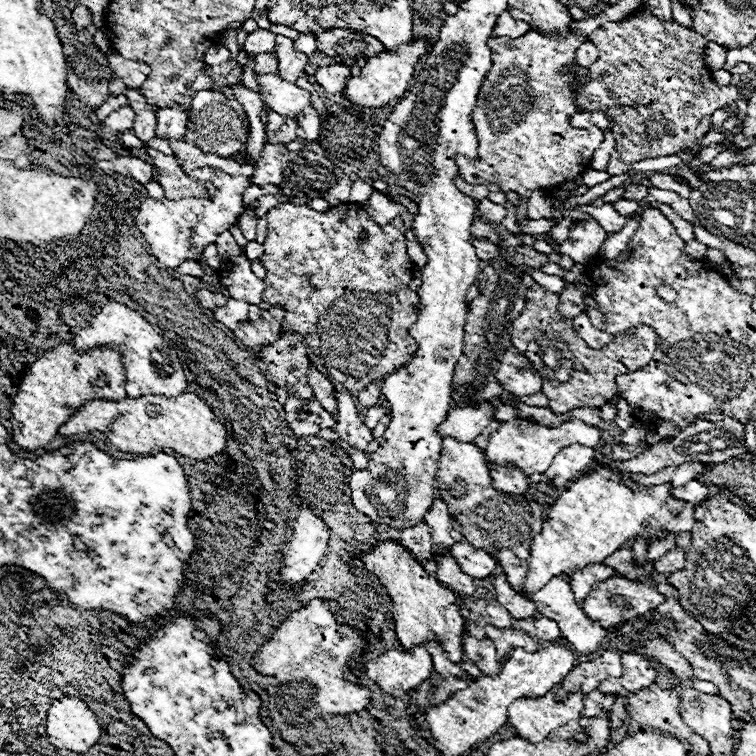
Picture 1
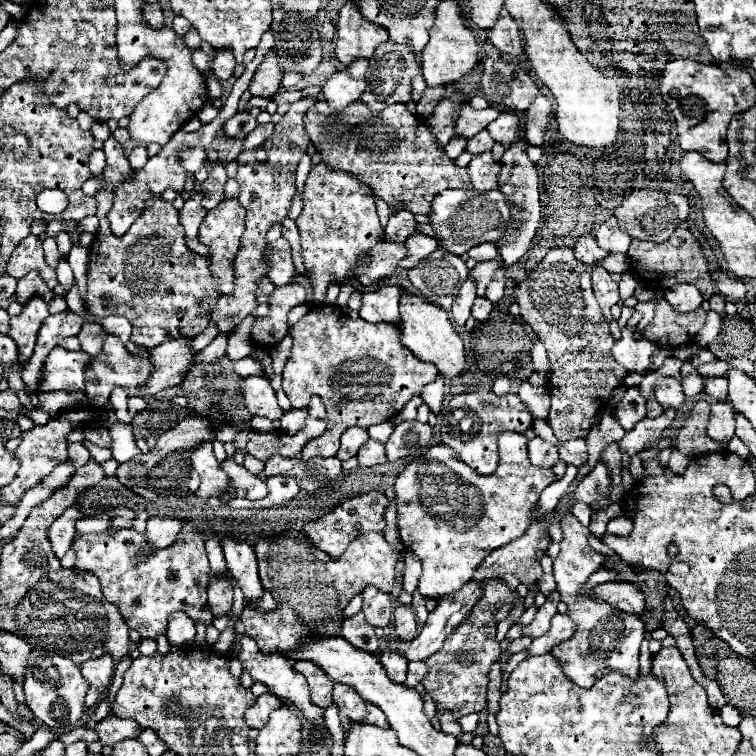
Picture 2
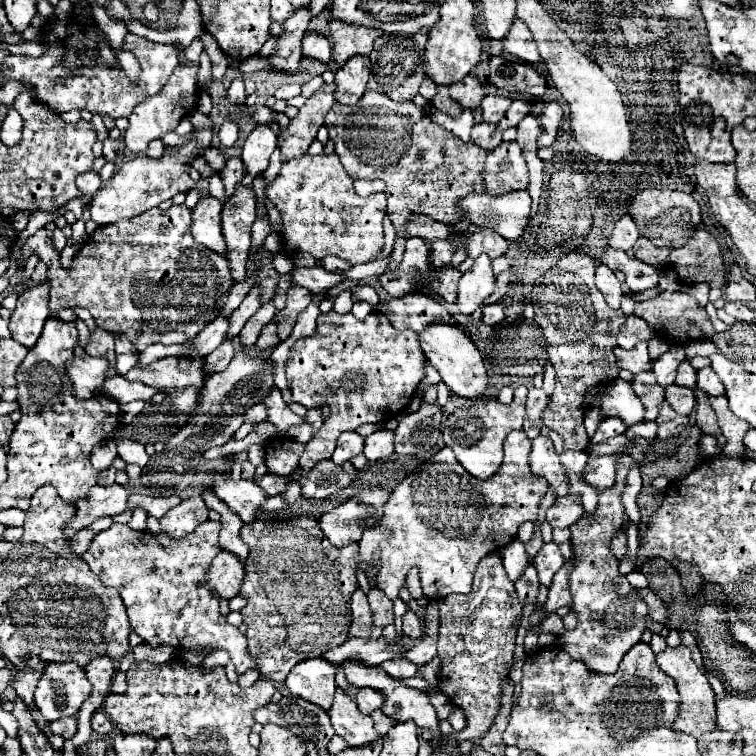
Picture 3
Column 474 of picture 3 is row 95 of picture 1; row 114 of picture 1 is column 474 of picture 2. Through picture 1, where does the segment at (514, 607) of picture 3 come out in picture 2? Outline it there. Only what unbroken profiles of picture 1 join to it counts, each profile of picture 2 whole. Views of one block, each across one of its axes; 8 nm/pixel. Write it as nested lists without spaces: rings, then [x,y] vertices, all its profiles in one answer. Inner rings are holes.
[[[490,580],[490,584],[486,584],[484,598],[474,606],[474,612],[470,612],[470,616],[446,638],[446,644],[434,656],[428,656],[424,660],[428,672],[422,678],[422,684],[436,702],[438,712],[452,712],[454,720],[460,720],[470,712],[484,712],[488,670],[500,656],[500,644],[496,642],[496,630],[480,630],[480,616],[492,618],[496,606],[506,600],[516,600],[516,606],[522,604],[522,600],[516,598],[502,580]]]

